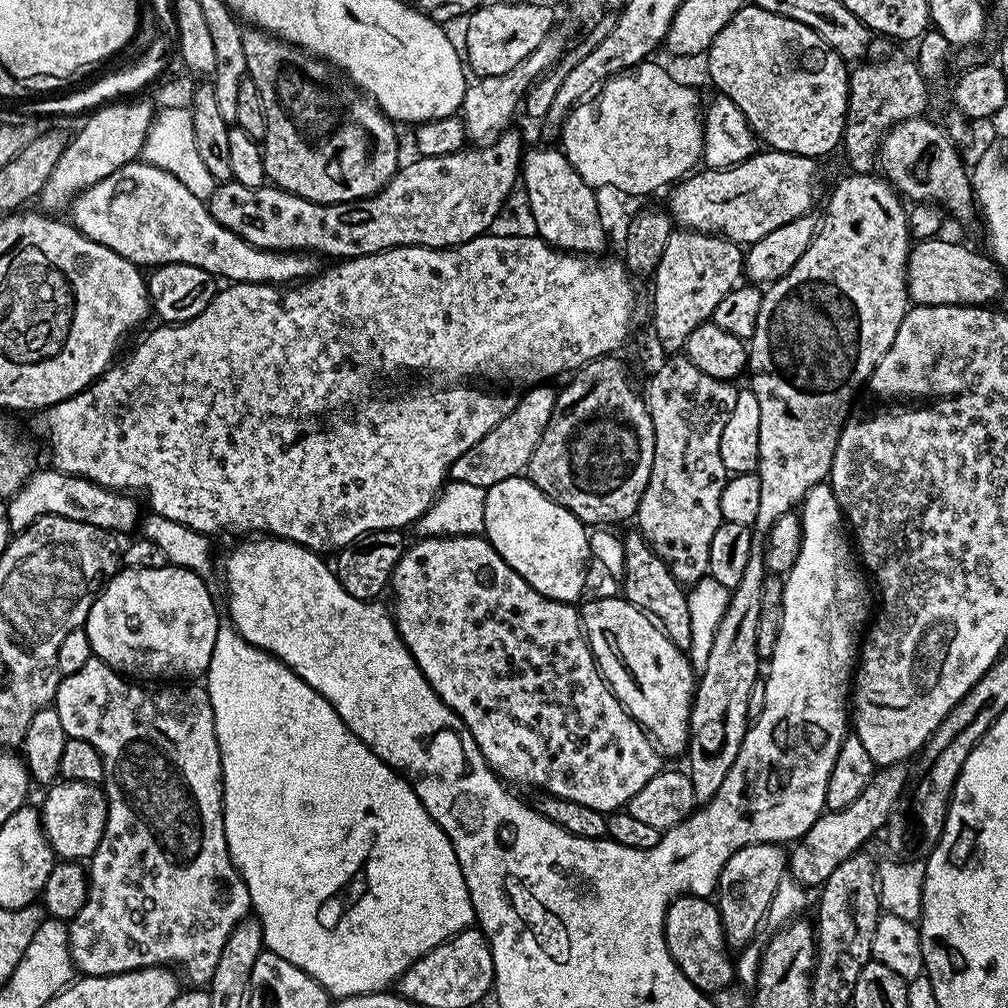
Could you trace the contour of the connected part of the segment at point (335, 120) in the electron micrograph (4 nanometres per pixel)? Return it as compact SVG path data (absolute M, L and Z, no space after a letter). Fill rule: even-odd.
M249 27L242 38L242 50L246 50L248 76L254 86L258 86L262 93L262 106L266 106L262 151L268 180L283 192L301 196L315 204L341 204L381 192L402 164L397 125L389 120L387 114L343 72L270 32Z

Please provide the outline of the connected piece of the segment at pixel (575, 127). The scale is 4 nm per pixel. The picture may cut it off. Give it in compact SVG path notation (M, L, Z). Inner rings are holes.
M645 62L619 72L595 95L577 104L563 122L559 135L564 143L560 143L564 156L592 189L616 186L648 198L651 192L667 189L673 182L683 180L701 163L704 155L702 100L700 104L694 89L679 84L666 69L652 63Z

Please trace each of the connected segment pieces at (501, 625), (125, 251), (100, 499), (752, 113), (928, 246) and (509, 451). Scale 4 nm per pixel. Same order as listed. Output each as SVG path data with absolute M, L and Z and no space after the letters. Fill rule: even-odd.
M429 534L415 541L417 544L409 543L404 549L402 558L398 562L398 566L394 566L392 571L392 579L390 581L390 596L396 599L396 608L394 607L394 619L396 621L396 629L402 638L402 642L410 650L410 654L414 658L414 662L418 662L418 666L422 670L422 674L426 678L426 682L438 694L438 698L442 698L442 702L446 702L446 706L450 706L450 710L458 718L464 720L464 725L470 730L470 734L474 738L474 742L478 746L478 750L486 758L488 767L500 777L501 780L509 785L529 784L532 788L544 788L543 790L549 796L556 796L559 800L569 800L570 802L582 802L582 806L594 806L594 810L611 814L617 810L623 809L630 802L630 798L634 798L634 794L638 794L638 790L642 790L642 786L646 786L646 782L650 782L650 778L654 778L662 771L661 753L658 751L653 739L644 731L644 728L633 718L629 712L622 706L622 702L614 695L608 683L600 675L600 669L596 666L596 660L592 656L592 649L589 648L587 639L584 635L584 625L580 619L580 613L575 603L564 603L562 601L554 601L544 597L542 594L534 590L521 574L518 574L499 556L498 550L494 548L488 539L483 535L475 536L441 536L439 534Z
M133 162L114 170L102 182L85 188L70 205L71 223L86 238L114 250L122 258L137 266L157 264L185 264L198 266L224 282L237 284L275 284L288 286L293 282L311 280L320 275L322 260L315 252L271 252L246 242L212 217L205 201L199 200L191 190L166 170L147 162Z
M37 470L12 497L7 501L8 521L13 533L23 532L29 528L39 516L61 516L74 522L86 522L108 532L123 534L139 525L142 511L135 504L133 497L115 490L103 488L92 480L81 476L67 476L65 472Z
M748 2L722 26L707 50L707 60L715 91L742 110L769 149L821 158L841 147L850 68L810 26Z
M945 238L917 240L908 254L908 298L913 305L970 304L988 306L1004 292L1005 269L991 255L983 256Z
M545 382L529 388L516 403L514 410L510 410L510 414L506 414L506 418L502 418L502 422L498 422L498 426L490 430L490 434L474 442L474 446L470 446L466 454L454 461L451 479L466 482L466 486L487 489L496 482L521 475L527 469L538 442L542 442L542 434L554 414L558 392L555 387L552 389L552 386L551 383Z

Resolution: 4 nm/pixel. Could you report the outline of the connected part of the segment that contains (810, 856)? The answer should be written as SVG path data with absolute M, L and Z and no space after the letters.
M903 763L881 767L873 774L866 790L862 790L862 794L858 794L858 798L854 798L850 806L837 812L821 812L814 826L810 826L810 830L806 830L806 834L793 847L797 848L790 852L790 876L797 883L808 890L819 889L826 882L826 878L830 878L830 874L834 874L834 870L838 870L838 866L846 862L846 858L861 851L865 847L864 843L879 828L881 831L887 825L888 816L910 783L909 769L904 767Z

